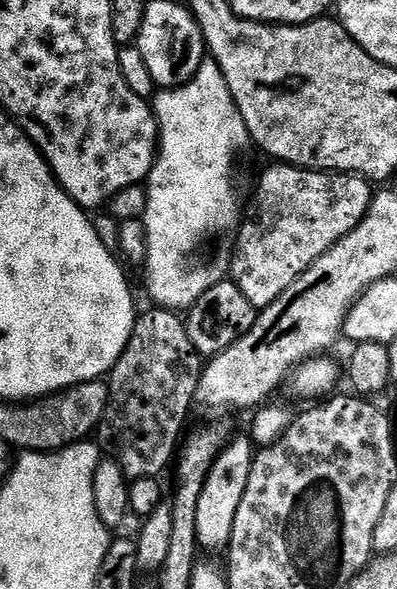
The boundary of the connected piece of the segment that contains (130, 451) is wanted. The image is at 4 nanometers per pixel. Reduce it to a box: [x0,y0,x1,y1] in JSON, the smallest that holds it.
[113,308,205,478]

